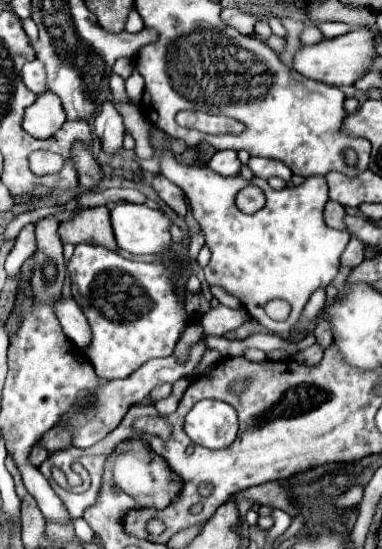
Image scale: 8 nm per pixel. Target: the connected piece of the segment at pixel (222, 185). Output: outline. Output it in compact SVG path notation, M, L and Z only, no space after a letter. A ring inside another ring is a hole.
M154 131L152 137L154 151L160 153L160 173L186 191L194 219L200 223L200 229L206 235L206 245L212 249L212 259L204 267L208 285L222 287L226 293L240 299L248 313L268 331L273 328L280 331L278 335L292 333L312 293L318 287L326 287L332 277L336 277L342 249L350 241L348 231L332 229L324 221L324 205L328 201L326 179L308 177L300 187L276 191L266 181L254 177L250 183L264 191L266 205L260 211L246 215L234 205L234 199L248 181L240 175L222 177L206 165L180 165L176 153L170 151L170 143L158 135L158 131ZM276 295L285 295L291 305L286 321L274 321L264 313L264 305Z

